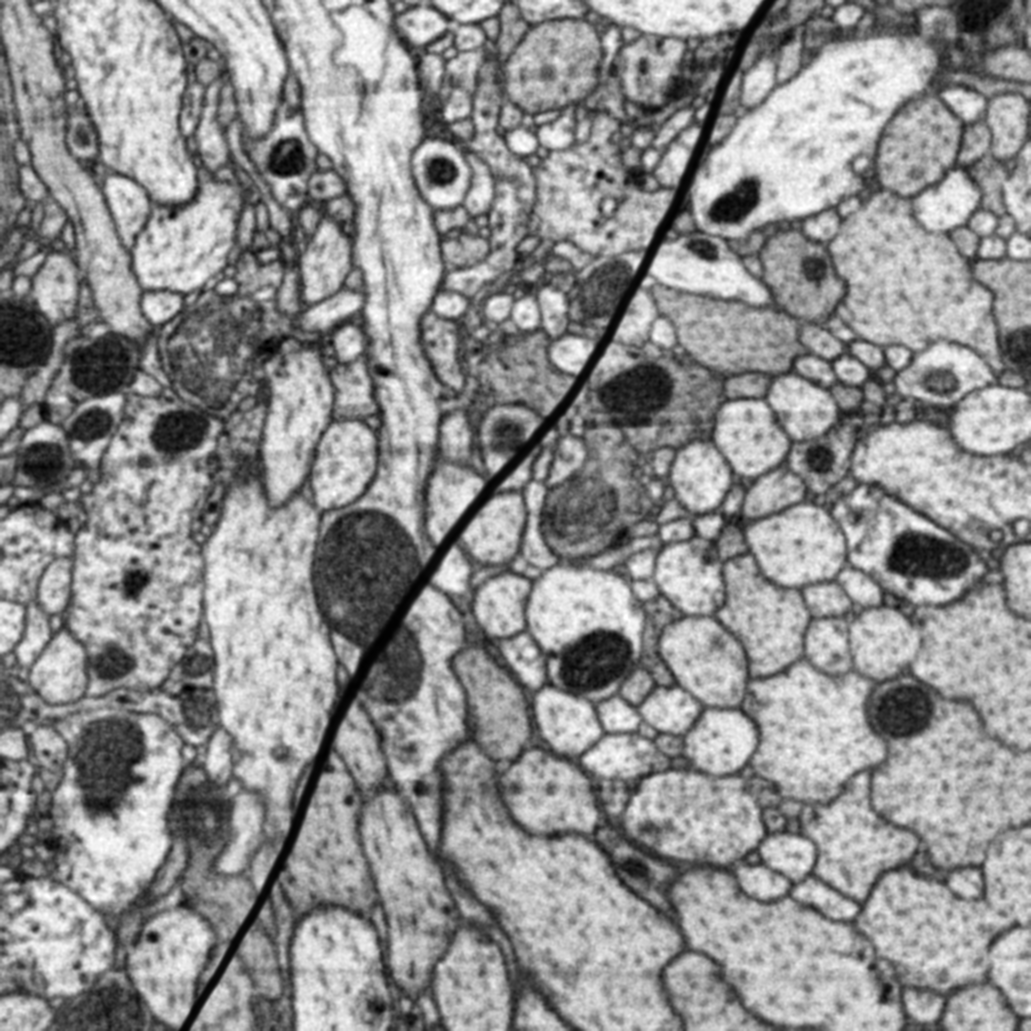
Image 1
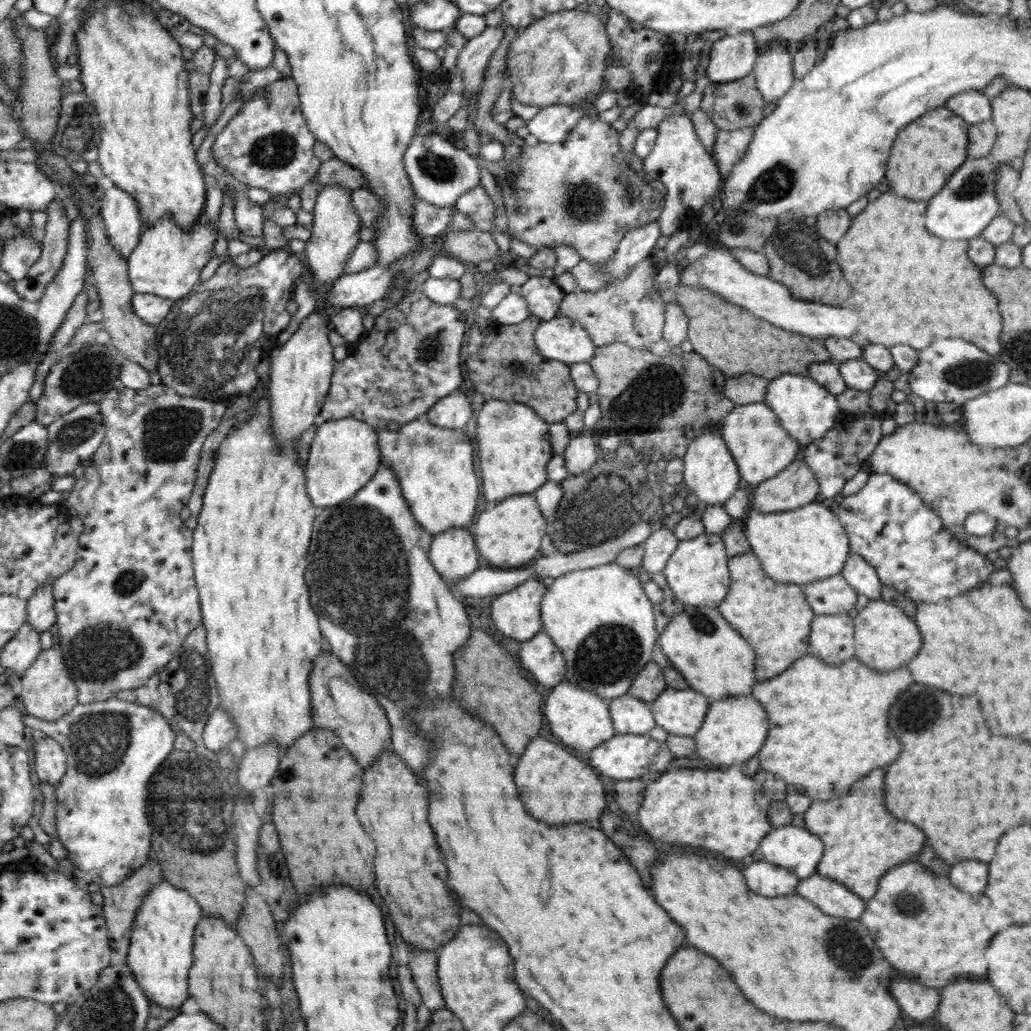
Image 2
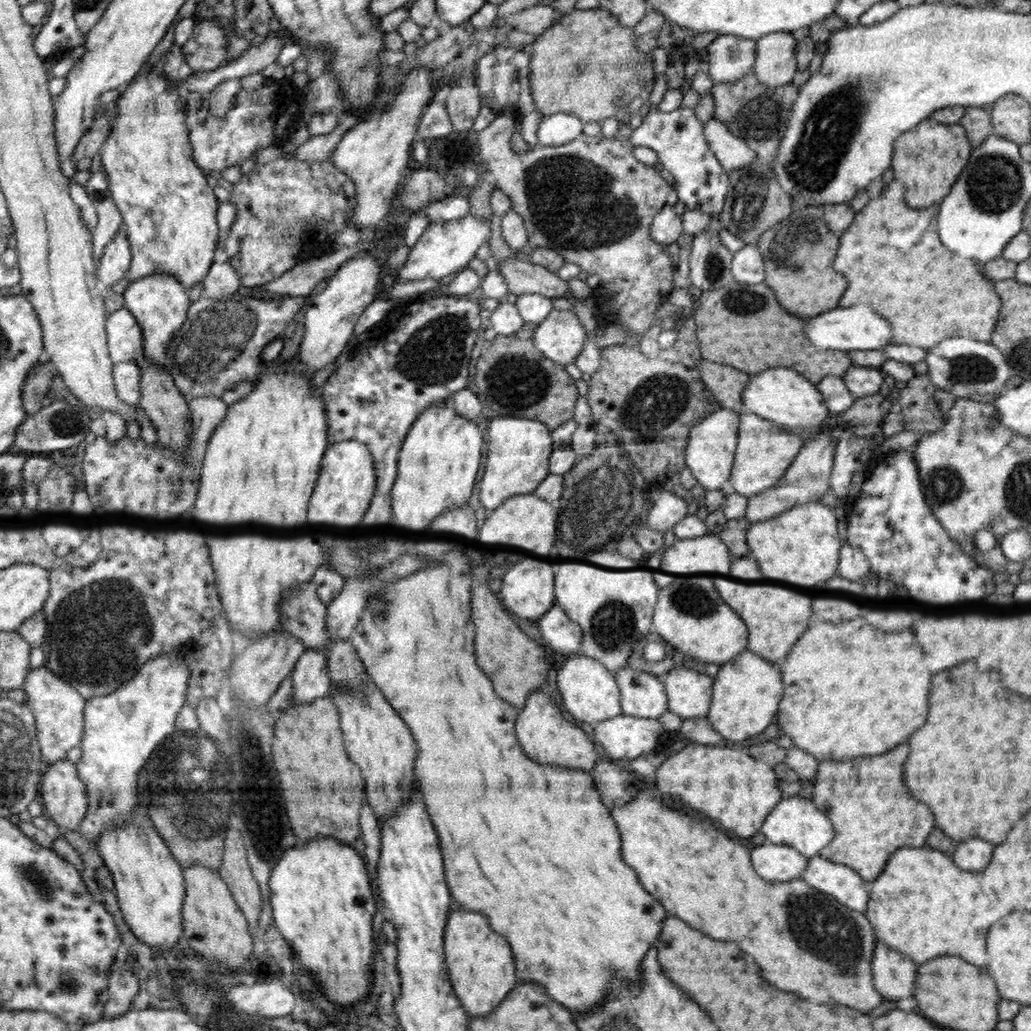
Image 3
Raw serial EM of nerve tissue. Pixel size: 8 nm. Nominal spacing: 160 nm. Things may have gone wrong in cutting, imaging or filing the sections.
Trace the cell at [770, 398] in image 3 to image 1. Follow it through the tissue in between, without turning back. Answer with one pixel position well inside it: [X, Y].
[805, 412]

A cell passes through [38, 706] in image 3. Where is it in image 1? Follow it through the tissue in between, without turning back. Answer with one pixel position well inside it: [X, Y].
[62, 678]

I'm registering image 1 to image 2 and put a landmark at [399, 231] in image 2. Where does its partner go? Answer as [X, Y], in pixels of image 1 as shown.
[405, 235]

